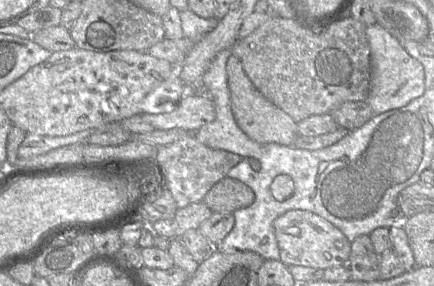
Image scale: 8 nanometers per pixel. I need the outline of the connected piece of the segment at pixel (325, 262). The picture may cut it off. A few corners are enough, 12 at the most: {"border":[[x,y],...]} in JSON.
{"border":[[306,210],[273,222],[280,261],[343,265],[351,242]]}

